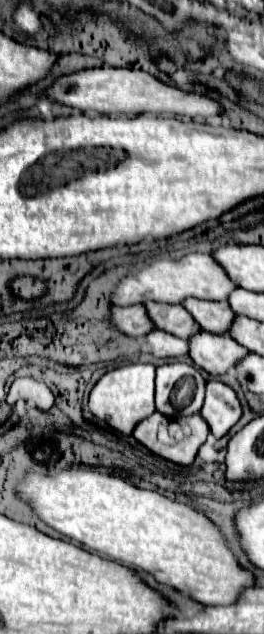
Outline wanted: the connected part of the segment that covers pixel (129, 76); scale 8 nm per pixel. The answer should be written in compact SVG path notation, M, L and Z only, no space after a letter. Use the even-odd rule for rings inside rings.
M96 67L86 69L68 77L60 77L54 87L50 89L50 97L56 101L80 109L80 111L98 111L102 115L114 115L114 113L176 113L176 115L188 115L188 117L214 117L222 115L224 109L216 99L210 99L208 95L196 95L186 93L178 87L166 85L160 79L152 77L146 71L136 69L116 69L116 67Z

